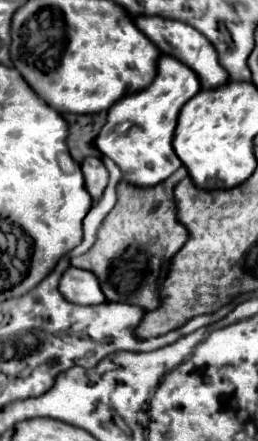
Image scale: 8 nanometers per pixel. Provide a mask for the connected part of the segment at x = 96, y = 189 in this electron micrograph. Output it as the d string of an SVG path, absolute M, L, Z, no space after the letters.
M88 157L82 163L82 175L84 175L84 185L86 191L92 197L92 203L98 203L98 199L102 197L106 185L108 185L108 171L102 165L100 159L96 157Z

